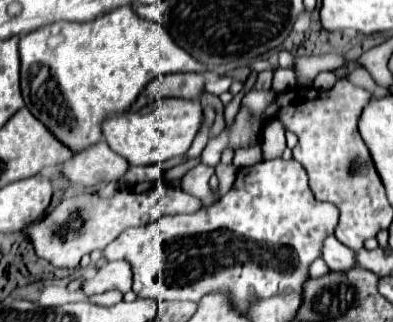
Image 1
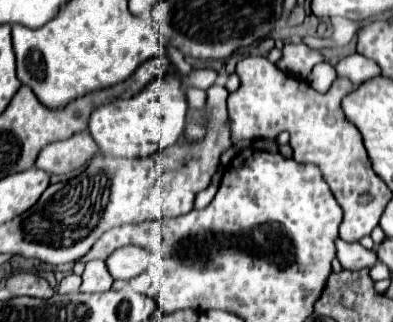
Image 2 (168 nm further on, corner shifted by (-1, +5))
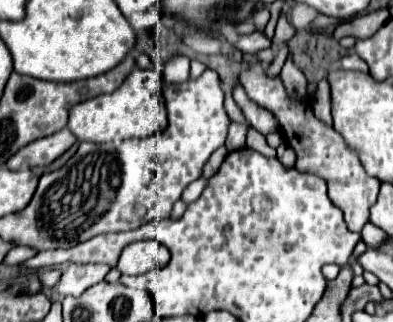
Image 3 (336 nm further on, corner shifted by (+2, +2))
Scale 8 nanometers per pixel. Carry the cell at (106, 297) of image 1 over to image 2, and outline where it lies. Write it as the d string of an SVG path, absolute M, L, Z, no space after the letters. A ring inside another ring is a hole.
M91 260L85 264L85 272L81 276L81 292L105 292L111 290L113 278L107 272L103 260Z

